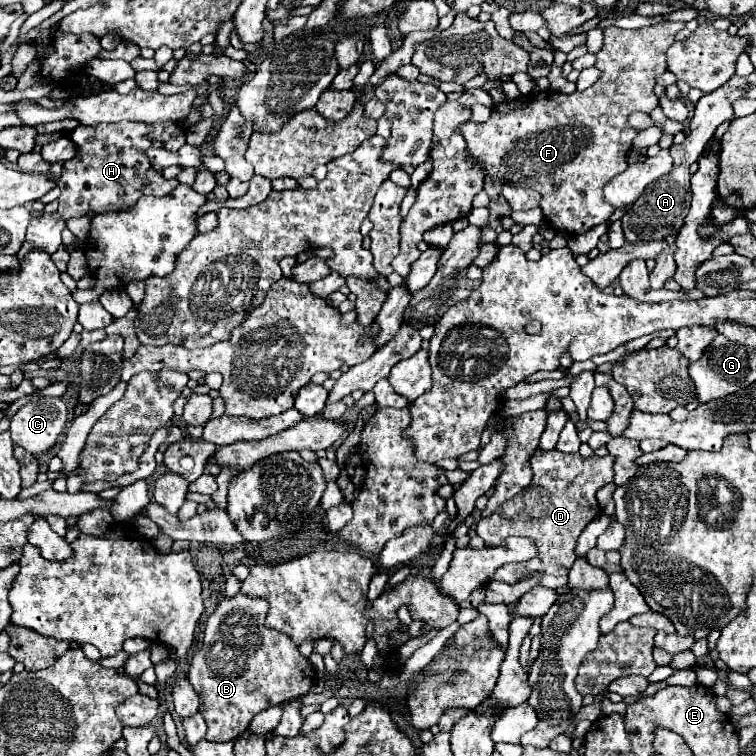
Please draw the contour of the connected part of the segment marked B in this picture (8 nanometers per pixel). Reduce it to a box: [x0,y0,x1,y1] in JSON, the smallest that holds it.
[188,593,318,743]

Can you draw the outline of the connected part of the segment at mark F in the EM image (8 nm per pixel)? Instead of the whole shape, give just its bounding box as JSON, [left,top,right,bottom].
[460,21,684,237]

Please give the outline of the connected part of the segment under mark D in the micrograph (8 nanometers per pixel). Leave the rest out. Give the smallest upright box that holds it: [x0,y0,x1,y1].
[476,449,613,585]

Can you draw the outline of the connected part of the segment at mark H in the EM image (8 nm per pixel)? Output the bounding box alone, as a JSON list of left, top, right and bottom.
[58,121,186,219]

